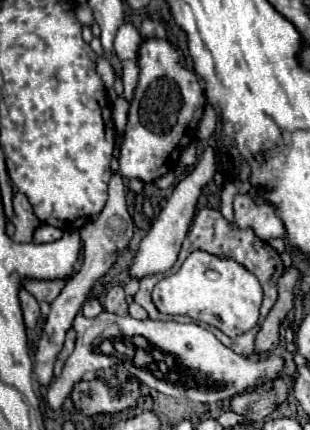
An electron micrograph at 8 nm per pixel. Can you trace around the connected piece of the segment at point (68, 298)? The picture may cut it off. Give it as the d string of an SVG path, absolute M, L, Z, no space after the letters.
M112 175L110 185L108 185L106 207L102 209L102 213L94 221L90 221L88 225L84 225L78 231L82 241L84 241L84 265L80 267L80 271L76 275L72 275L66 281L66 285L60 291L60 295L50 303L50 313L46 317L44 333L42 333L42 339L38 343L38 351L36 351L36 357L34 357L34 365L36 365L34 371L36 371L36 377L38 377L40 385L50 385L50 381L54 379L54 363L56 363L56 357L58 357L62 345L64 345L66 333L72 327L72 321L74 321L76 313L80 311L80 307L88 299L88 295L94 289L94 285L100 283L100 279L114 265L114 261L118 257L118 249L124 249L128 245L128 241L132 237L132 229L134 229L134 223L132 223L132 217L128 213L126 191L124 191L124 185L122 185L122 177L120 175Z

